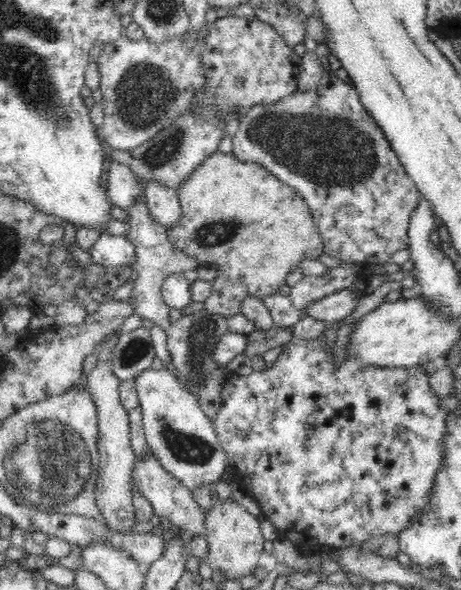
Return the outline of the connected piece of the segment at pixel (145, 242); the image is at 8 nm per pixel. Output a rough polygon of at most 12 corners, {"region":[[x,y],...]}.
{"region":[[145,195],[128,210],[137,272],[128,303],[168,334],[170,274],[197,271],[150,216]]}

